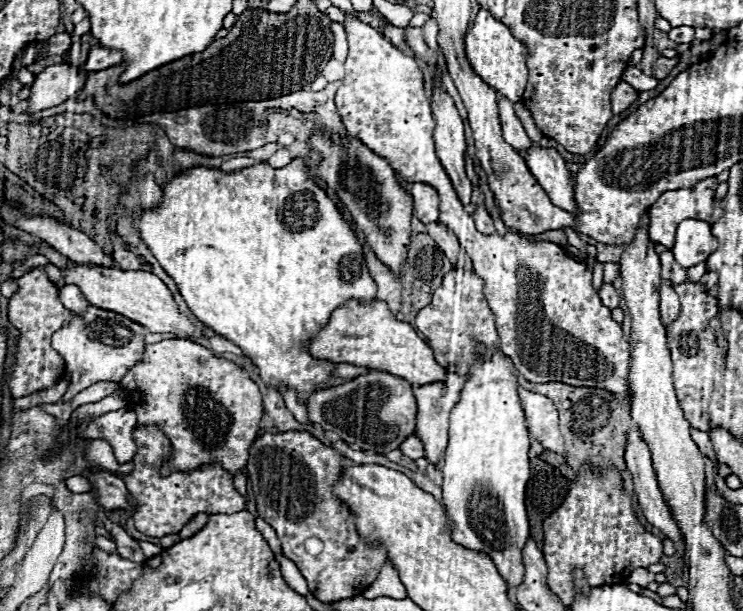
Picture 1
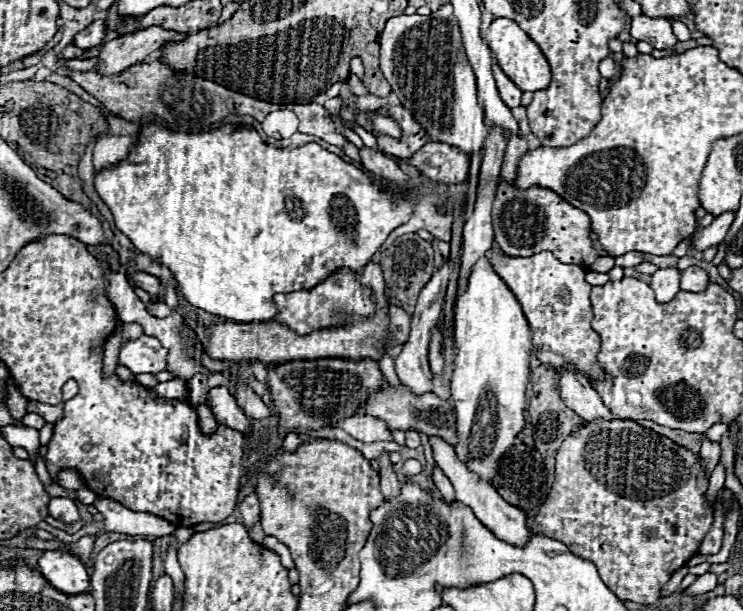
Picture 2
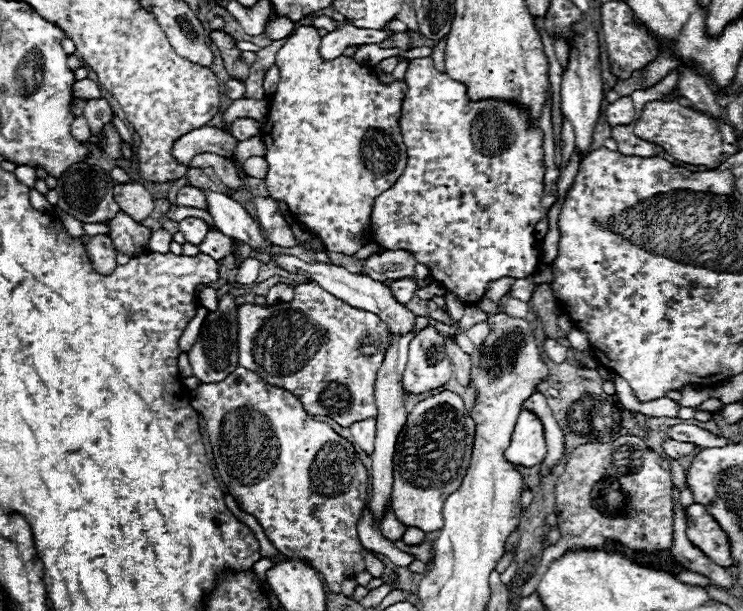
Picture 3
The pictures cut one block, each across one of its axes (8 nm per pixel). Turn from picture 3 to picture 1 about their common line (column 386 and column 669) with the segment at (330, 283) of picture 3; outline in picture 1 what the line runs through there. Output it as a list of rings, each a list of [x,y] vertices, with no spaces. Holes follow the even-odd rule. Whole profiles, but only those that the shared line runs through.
[[[660,286],[660,312],[666,326],[672,324],[680,314],[680,302],[672,286]]]

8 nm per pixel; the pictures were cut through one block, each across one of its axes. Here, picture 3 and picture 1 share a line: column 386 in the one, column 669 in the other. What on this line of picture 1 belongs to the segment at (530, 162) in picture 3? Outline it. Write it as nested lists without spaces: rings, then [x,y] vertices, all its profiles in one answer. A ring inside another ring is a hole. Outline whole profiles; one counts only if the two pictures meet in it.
[[[716,176],[712,178],[704,178],[700,182],[696,182],[690,188],[678,188],[678,190],[668,190],[664,192],[652,206],[650,206],[650,238],[656,244],[666,246],[668,250],[674,246],[674,236],[676,236],[676,228],[682,220],[706,220],[708,224],[716,224],[724,210],[722,210],[722,198],[716,198],[716,188],[718,188],[720,180]]]

